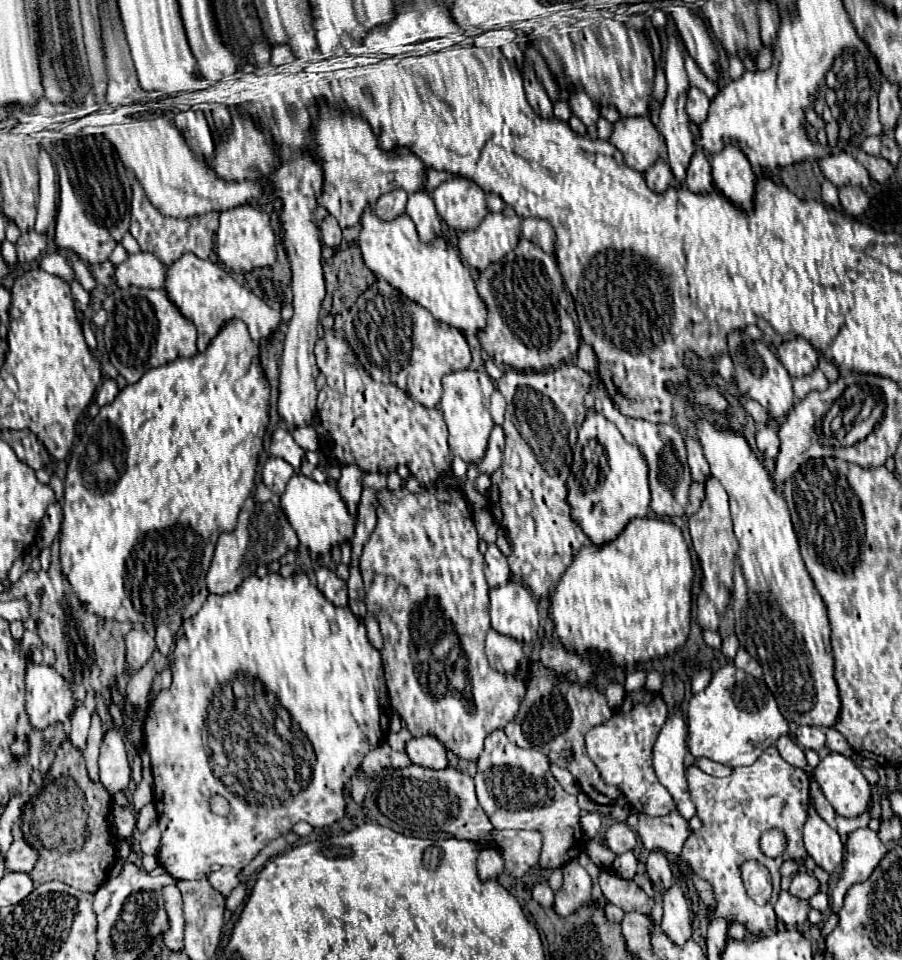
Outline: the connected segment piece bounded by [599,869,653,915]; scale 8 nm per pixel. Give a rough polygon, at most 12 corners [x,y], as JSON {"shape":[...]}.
{"shape":[[599,873],[605,899],[623,911],[649,915],[653,899],[639,885],[617,877]]}

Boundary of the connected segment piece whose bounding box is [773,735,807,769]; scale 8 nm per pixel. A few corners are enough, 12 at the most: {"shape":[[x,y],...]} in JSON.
{"shape":[[789,735],[773,747],[793,767],[807,765],[803,749]]}

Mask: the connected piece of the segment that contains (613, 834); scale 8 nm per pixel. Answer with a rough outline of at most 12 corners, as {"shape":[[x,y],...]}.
{"shape":[[627,823],[605,831],[605,845],[615,855],[637,845],[637,833]]}

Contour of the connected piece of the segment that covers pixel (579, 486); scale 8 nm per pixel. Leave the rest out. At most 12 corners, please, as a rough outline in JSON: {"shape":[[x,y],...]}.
{"shape":[[603,417],[579,429],[569,503],[589,539],[647,515],[641,449]]}

